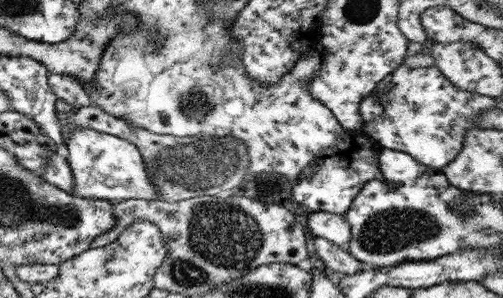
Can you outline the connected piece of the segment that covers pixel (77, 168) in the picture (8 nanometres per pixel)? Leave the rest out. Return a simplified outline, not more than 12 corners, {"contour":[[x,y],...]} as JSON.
{"contour":[[90,128],[65,139],[86,199],[156,200],[136,145]]}

